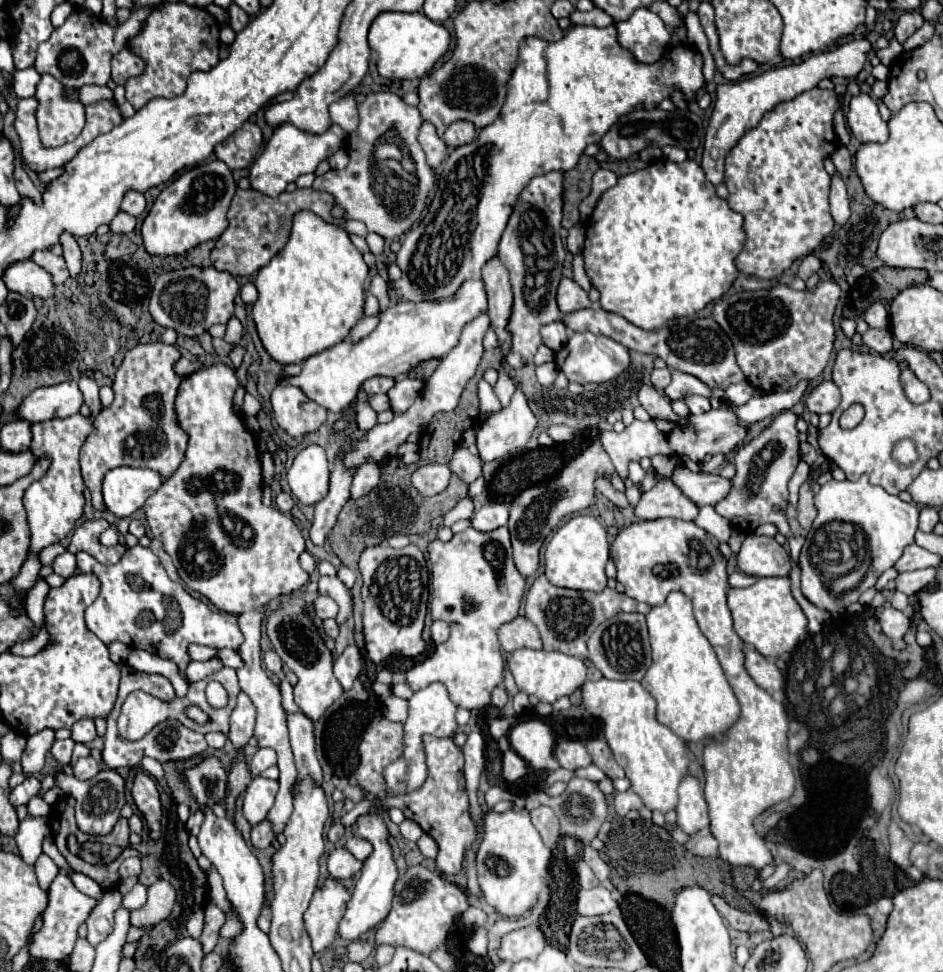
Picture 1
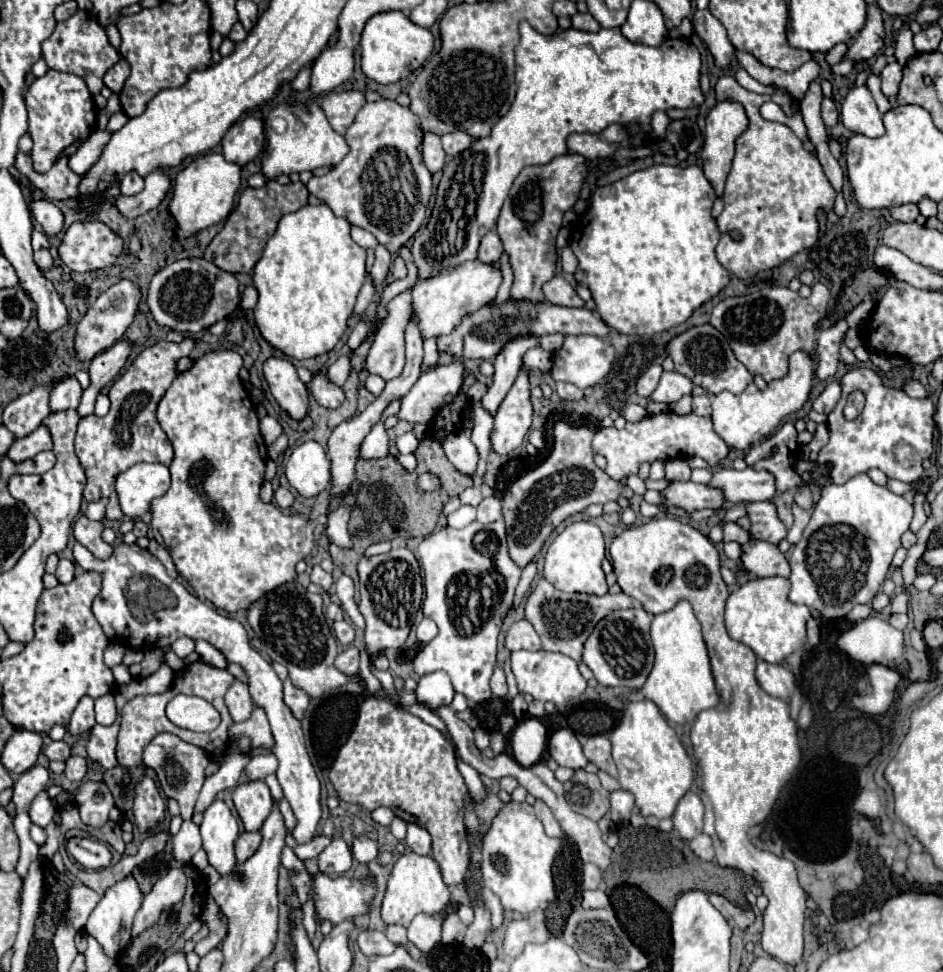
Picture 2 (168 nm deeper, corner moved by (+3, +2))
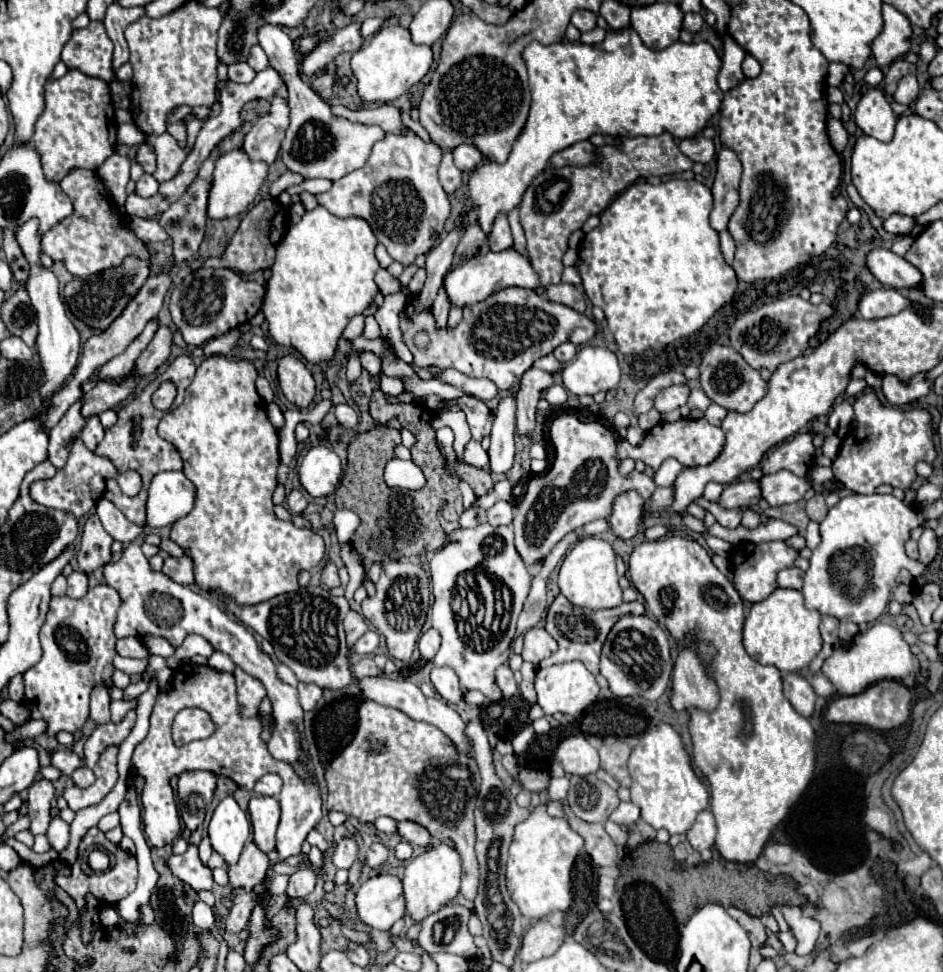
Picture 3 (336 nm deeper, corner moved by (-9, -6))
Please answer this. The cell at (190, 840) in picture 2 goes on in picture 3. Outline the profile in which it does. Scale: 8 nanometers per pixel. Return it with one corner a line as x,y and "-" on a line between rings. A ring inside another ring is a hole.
190,844
190,848
184,854
172,856
168,860
168,866
174,872
174,876
190,884
194,890
212,890
214,886
212,870
202,864
196,844

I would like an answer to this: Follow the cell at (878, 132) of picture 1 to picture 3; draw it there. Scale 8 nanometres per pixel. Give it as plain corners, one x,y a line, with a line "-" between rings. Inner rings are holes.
870,88
862,100
858,102
854,120
858,128
880,142
890,142
894,136
896,118
892,114
892,108
888,100
884,98
884,92
878,88

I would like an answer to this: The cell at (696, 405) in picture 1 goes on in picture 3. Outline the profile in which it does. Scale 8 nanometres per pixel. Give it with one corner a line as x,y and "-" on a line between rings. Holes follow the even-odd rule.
710,404
710,406
708,406
708,410
704,412
706,420
708,420
710,424
714,424
714,426
720,426
720,424
722,424
722,420
726,418
726,414
728,414
728,410
726,410
726,408
722,408
722,406
718,406
718,404

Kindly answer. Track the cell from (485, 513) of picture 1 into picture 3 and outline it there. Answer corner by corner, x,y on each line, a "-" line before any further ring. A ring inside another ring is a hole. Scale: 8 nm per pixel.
496,502
488,510
488,522
492,526
502,526
502,524
512,524
512,506
508,502

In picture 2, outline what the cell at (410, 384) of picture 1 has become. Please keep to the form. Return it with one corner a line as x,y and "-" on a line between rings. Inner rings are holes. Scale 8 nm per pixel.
426,338
424,340
424,360
426,364
434,364
438,362
438,350
436,350
436,338

